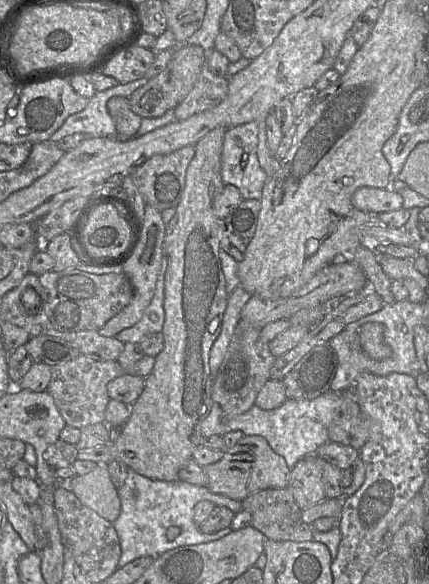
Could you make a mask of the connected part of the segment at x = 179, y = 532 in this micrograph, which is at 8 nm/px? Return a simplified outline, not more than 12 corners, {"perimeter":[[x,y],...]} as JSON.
{"perimeter":[[130,468],[112,524],[118,568],[141,557],[216,541],[202,533],[200,501],[234,514],[242,502]]}

